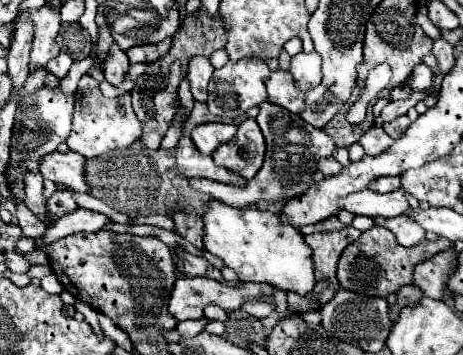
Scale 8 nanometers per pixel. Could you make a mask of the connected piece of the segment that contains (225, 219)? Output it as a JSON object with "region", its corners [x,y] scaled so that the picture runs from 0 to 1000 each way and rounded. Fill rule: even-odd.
{"region":[[[454,569],[441,592],[441,699],[501,755],[523,794],[583,800],[613,823],[644,823],[648,834],[674,823],[683,800],[674,699],[665,699],[639,642],[609,631],[587,597],[557,586],[510,592],[479,569]]]}

